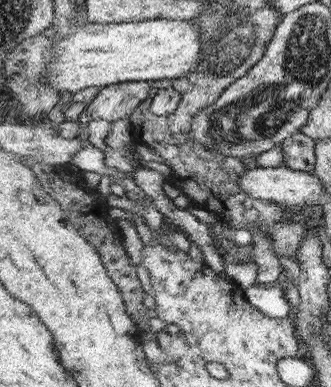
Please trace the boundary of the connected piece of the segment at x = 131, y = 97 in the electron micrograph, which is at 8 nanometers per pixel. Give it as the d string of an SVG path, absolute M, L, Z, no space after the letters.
M132 81L118 83L104 88L98 96L88 104L87 112L94 120L109 122L120 119L132 119L152 94L152 85L148 81Z

